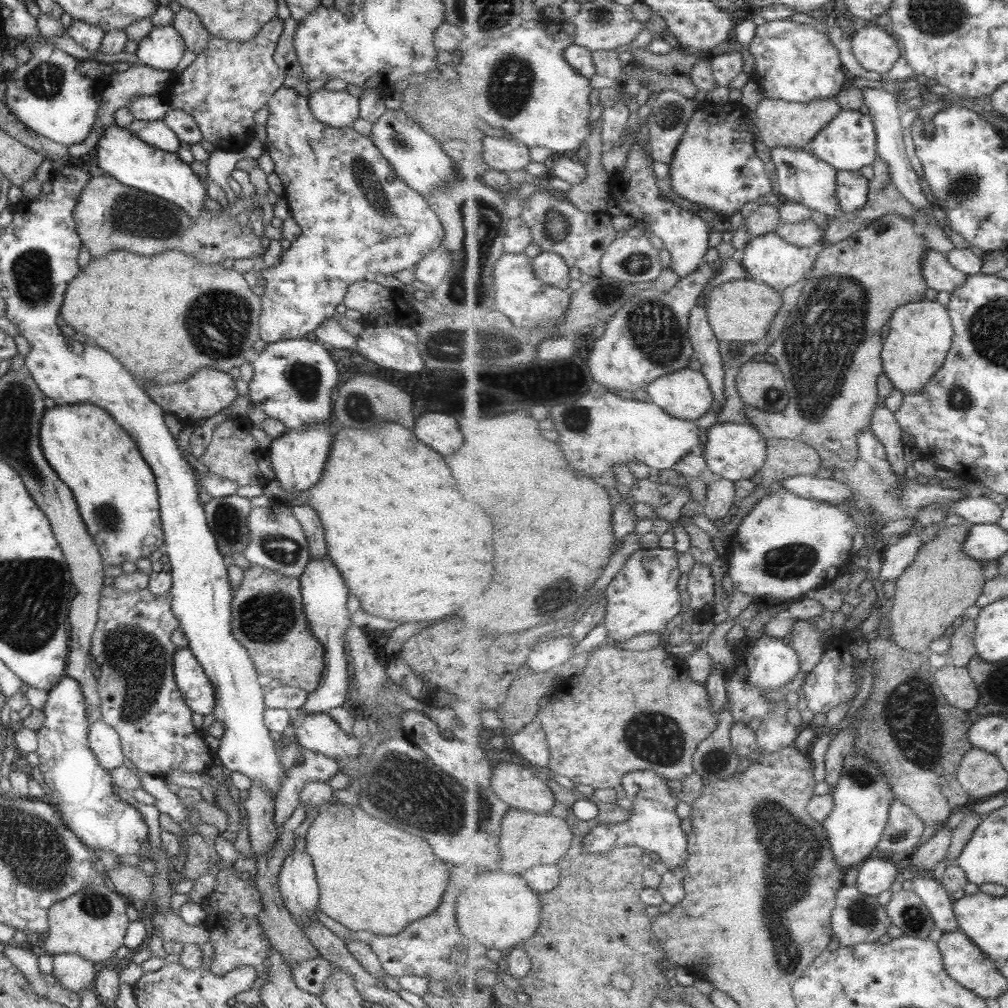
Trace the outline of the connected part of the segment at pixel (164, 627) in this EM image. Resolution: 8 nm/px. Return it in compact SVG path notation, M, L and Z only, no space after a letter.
M112 585L104 586L99 593L98 611L88 655L99 668L96 691L100 696L100 716L117 733L122 755L139 771L161 777L171 770L204 772L212 766L215 753L205 747L201 730L191 723L191 710L182 699L172 673L172 656L177 650L170 641L170 632L178 627L177 619L170 608L171 597L151 594L146 588L137 592L121 592Z

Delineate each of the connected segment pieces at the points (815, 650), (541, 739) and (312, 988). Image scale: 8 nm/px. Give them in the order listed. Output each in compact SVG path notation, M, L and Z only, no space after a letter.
M796 619L790 644L798 652L800 669L806 674L821 662L826 652L826 650L823 650L821 633L815 625L807 623L804 619Z
M539 720L528 724L521 732L505 739L505 750L515 750L527 761L543 768L551 761L550 746Z
M320 956L294 964L290 969L292 981L303 992L315 995L321 992L322 984L329 974L330 967Z

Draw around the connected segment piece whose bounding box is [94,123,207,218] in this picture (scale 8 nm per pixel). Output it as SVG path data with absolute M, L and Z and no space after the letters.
M115 123L107 127L101 138L98 138L94 150L96 165L101 168L105 177L114 178L127 187L172 203L189 218L196 218L202 213L203 201L207 196L205 187L189 165L181 161L176 153L151 147L136 136L131 136L128 130Z

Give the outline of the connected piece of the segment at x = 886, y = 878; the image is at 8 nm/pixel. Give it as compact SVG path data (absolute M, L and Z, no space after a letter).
M873 857L857 867L858 876L855 886L869 896L879 896L900 880L900 872L892 864L893 858Z

